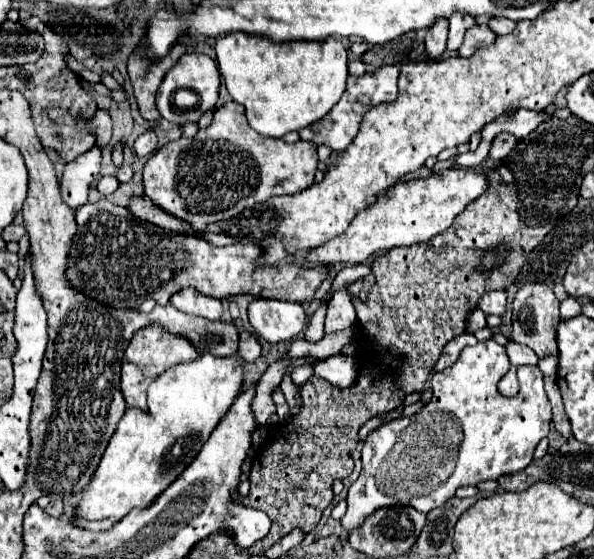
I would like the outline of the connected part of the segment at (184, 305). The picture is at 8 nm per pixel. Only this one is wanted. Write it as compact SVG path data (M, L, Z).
M187 287L179 293L175 293L171 297L171 305L175 305L179 311L189 313L189 315L197 315L197 317L205 317L209 321L219 321L223 307L219 299L211 299L199 291L195 291L193 287Z

